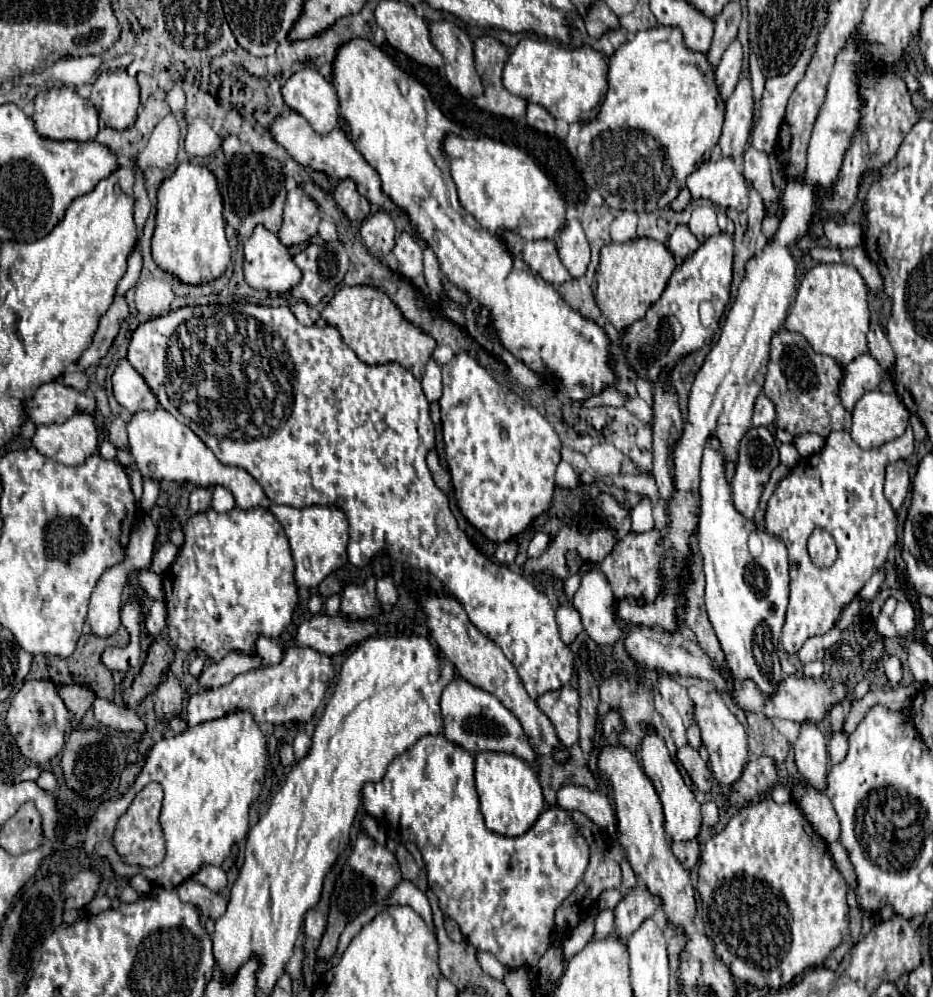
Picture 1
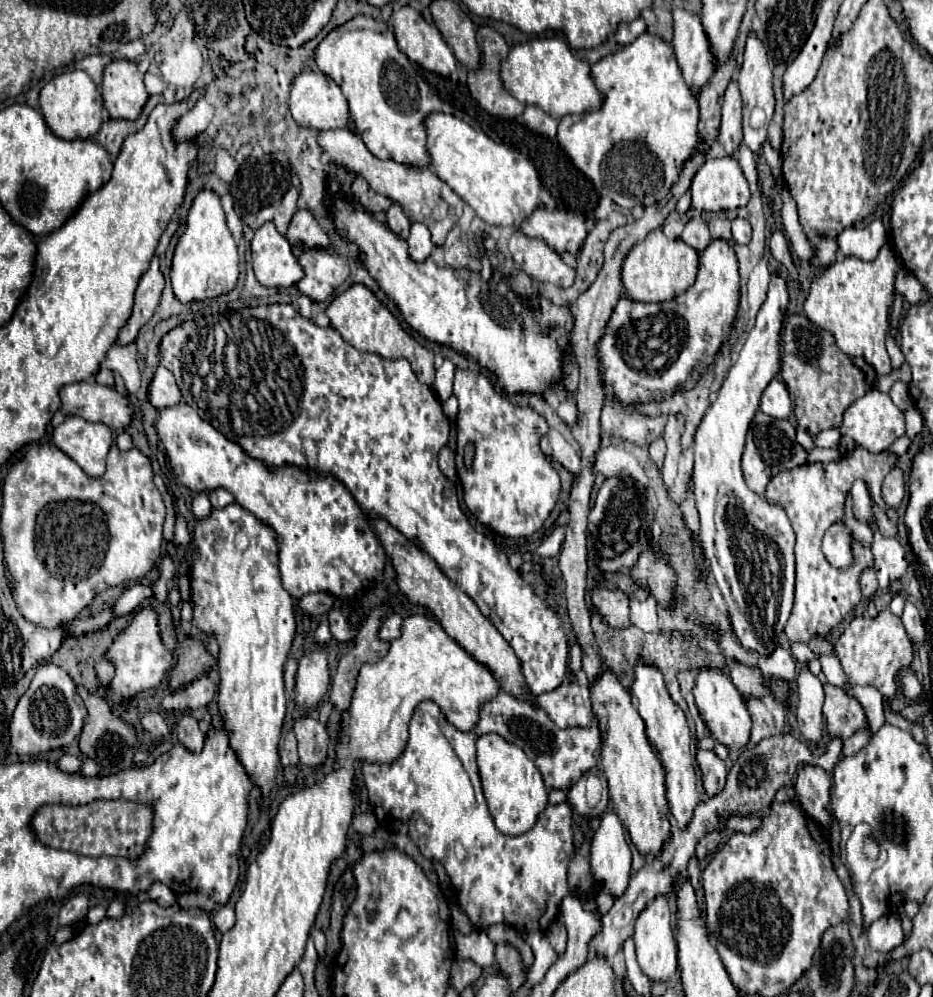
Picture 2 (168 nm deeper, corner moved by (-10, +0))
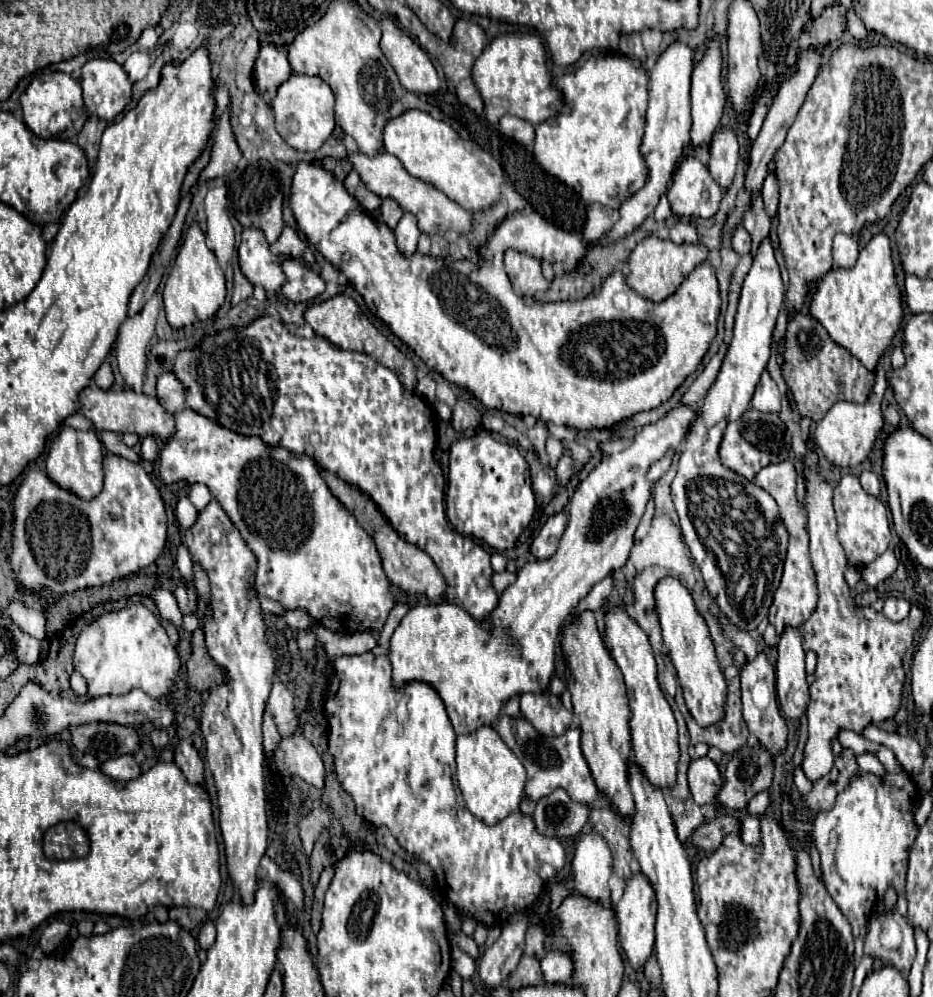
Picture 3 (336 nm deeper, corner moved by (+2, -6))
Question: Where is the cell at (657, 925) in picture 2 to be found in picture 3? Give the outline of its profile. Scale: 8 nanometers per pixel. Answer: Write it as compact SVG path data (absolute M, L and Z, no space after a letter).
M635 875L627 881L625 893L621 903L615 907L617 921L619 921L619 943L629 959L633 969L643 969L645 963L651 959L655 951L655 913L657 913L657 899L651 883L647 883L645 875Z

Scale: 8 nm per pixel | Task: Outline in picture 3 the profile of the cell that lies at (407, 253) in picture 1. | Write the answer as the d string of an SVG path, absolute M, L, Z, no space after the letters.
M405 213L399 221L399 225L395 227L395 237L397 237L397 249L405 255L411 257L415 253L417 247L417 239L419 239L419 229L417 229L417 219L411 213Z

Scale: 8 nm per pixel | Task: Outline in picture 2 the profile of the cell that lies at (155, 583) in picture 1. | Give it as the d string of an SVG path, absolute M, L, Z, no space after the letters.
M179 575L177 577L177 587L181 591L181 599L191 601L191 579L189 579L189 575Z

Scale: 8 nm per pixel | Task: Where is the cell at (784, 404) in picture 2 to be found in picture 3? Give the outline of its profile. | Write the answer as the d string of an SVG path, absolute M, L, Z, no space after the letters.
M767 371L763 373L763 377L753 393L751 407L761 413L779 413L781 411L781 393Z

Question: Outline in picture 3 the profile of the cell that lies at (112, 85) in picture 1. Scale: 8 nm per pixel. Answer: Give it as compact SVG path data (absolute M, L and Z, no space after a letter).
M91 59L83 65L83 99L89 113L113 121L131 101L131 81L111 59Z

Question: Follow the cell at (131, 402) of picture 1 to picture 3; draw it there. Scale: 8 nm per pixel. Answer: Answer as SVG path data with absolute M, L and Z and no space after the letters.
M163 373L157 377L157 401L163 405L163 409L167 413L175 413L175 411L183 411L185 403L183 403L183 387L179 387L179 381L175 379L175 375L171 373Z

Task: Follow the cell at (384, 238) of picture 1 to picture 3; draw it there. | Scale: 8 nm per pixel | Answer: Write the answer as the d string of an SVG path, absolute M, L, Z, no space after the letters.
M385 199L381 205L381 219L389 229L395 229L399 219L403 217L403 209L393 201L393 199Z

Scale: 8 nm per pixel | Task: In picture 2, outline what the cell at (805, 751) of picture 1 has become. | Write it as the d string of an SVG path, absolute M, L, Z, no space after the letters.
M803 667L797 675L797 721L803 737L809 743L817 743L823 733L823 685L821 681Z

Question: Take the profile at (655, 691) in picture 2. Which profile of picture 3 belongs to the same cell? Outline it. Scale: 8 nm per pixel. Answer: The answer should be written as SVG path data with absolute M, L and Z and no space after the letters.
M603 609L605 613L605 643L615 659L617 667L621 669L627 685L629 705L631 705L631 745L633 745L633 759L637 761L639 769L647 777L647 781L661 789L669 791L677 783L677 763L679 763L679 743L677 743L677 721L673 711L663 697L659 683L657 683L657 665L651 653L651 645L647 635L641 627L629 619L625 611L619 609Z

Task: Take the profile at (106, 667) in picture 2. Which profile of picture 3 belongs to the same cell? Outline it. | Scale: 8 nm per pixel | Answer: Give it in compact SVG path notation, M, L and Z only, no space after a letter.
M73 673L71 675L71 689L79 695L79 697L85 697L87 695L87 681L85 681L85 677L81 675L81 673Z

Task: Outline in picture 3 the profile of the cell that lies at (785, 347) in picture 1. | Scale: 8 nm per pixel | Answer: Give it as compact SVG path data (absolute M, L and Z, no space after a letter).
M797 313L789 321L785 333L785 351L781 355L783 355L781 373L793 395L795 411L801 417L809 417L815 423L823 419L823 415L837 401L865 403L875 383L875 373L865 369L863 363L855 359L851 353L847 353L843 347L835 345L829 339L823 325L809 315Z

